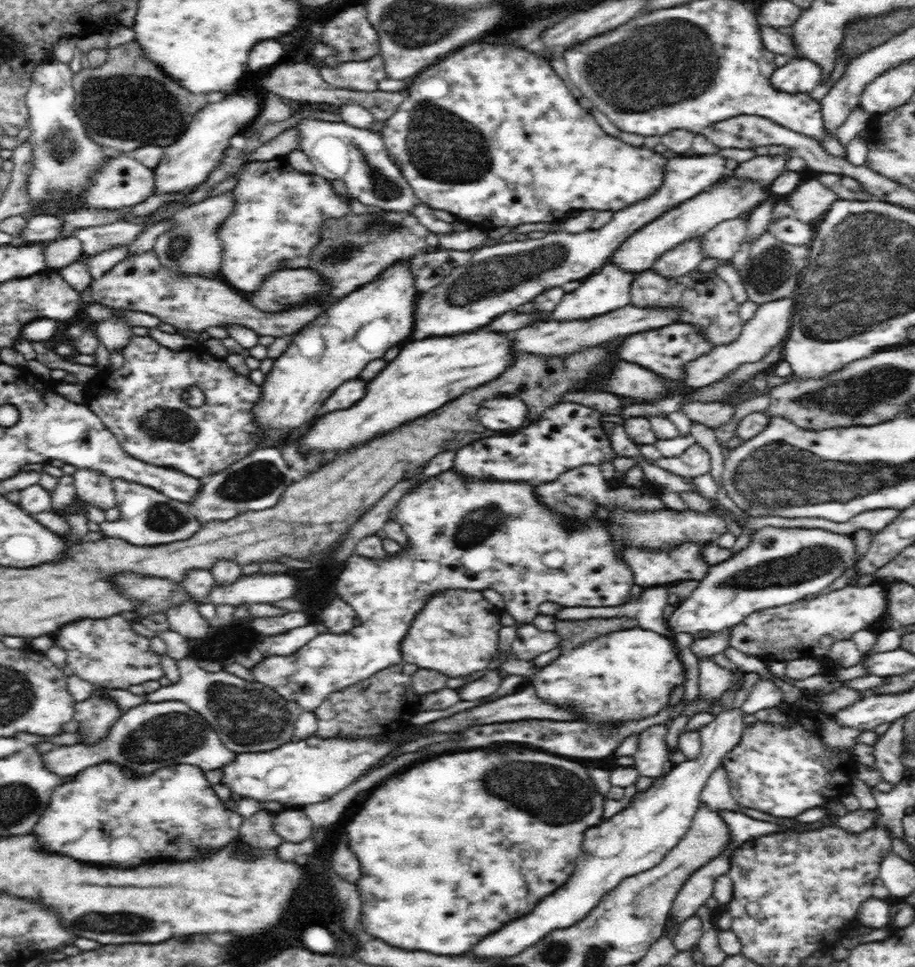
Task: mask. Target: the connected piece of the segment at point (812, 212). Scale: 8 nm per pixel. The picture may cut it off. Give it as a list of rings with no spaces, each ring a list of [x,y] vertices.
[[[815,179],[800,184],[785,201],[792,207],[792,217],[813,225],[827,212],[834,200],[838,200],[835,193]]]

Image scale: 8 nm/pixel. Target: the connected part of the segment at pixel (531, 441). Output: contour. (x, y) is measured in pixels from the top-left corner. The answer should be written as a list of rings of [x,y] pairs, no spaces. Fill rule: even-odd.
[[[556,404],[544,410],[538,422],[531,422],[512,436],[482,438],[457,449],[453,468],[471,476],[500,480],[514,478],[538,486],[540,482],[552,482],[562,473],[586,463],[600,465],[612,462],[618,456],[613,451],[608,433],[604,431],[602,417],[599,410],[581,404]]]

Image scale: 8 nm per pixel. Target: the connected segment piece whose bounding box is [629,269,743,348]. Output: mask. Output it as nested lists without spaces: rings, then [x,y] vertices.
[[[650,269],[635,275],[629,294],[631,295],[630,304],[635,307],[674,309],[677,314],[682,314],[682,317],[678,318],[676,322],[692,325],[696,332],[703,334],[704,338],[707,338],[712,348],[716,348],[718,345],[730,344],[740,336],[743,324],[738,314],[738,303],[733,299],[731,288],[727,282],[715,271],[702,272],[701,270],[694,269],[692,272],[688,272],[688,274],[678,278],[666,278]]]

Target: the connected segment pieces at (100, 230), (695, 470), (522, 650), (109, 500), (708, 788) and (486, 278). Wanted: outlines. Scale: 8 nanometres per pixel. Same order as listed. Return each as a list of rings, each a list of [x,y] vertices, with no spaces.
[[[120,221],[108,226],[94,226],[89,228],[78,228],[72,231],[70,236],[80,240],[83,246],[84,254],[98,254],[106,248],[112,248],[116,244],[130,244],[142,230],[148,227],[138,226],[138,224],[129,224]]]
[[[698,443],[692,444],[682,454],[674,458],[661,457],[648,461],[672,474],[694,479],[710,472],[710,454]]]
[[[534,624],[518,628],[518,640],[512,644],[512,653],[522,660],[532,661],[540,654],[562,646],[562,636],[556,632],[542,632]]]
[[[77,469],[73,474],[78,498],[103,511],[115,507],[112,478],[88,469]]]
[[[720,764],[710,776],[700,793],[700,800],[712,810],[738,810],[738,804],[732,800],[730,785],[724,765]]]
[[[719,152],[710,155],[690,154],[680,158],[672,158],[665,167],[664,182],[662,182],[662,186],[660,186],[660,190],[656,191],[656,194],[614,213],[610,222],[604,224],[599,230],[589,229],[578,234],[557,231],[546,233],[536,239],[510,240],[510,242],[499,243],[494,246],[480,247],[472,254],[464,266],[452,268],[452,272],[440,280],[438,287],[421,293],[422,296],[416,302],[414,311],[414,324],[416,324],[414,330],[422,332],[426,338],[466,334],[466,332],[472,332],[476,328],[486,326],[492,318],[496,318],[508,311],[515,311],[518,306],[522,306],[526,302],[533,302],[534,298],[549,289],[561,287],[570,280],[582,281],[605,265],[613,252],[632,233],[641,230],[646,224],[667,213],[670,208],[677,207],[684,200],[695,198],[698,194],[716,185],[720,180],[730,177],[731,172],[725,165],[726,158],[720,155]]]

